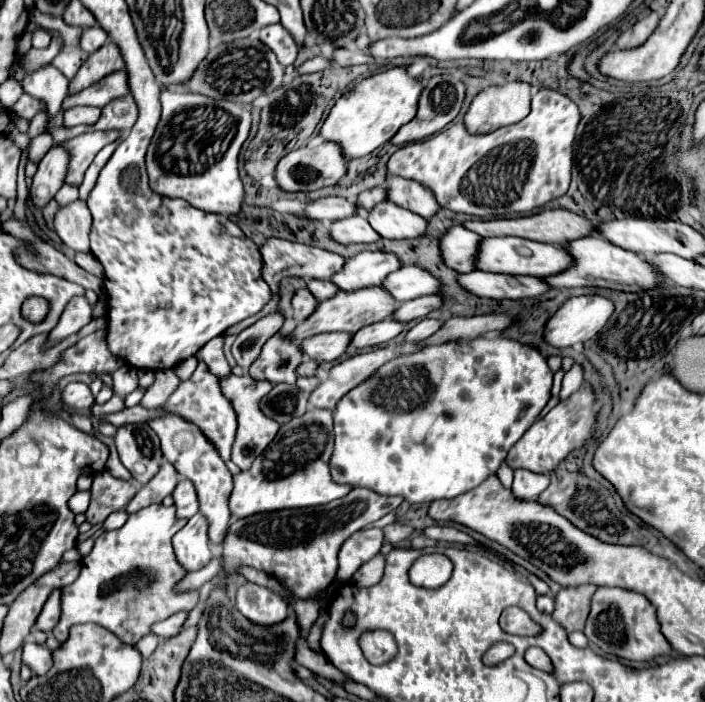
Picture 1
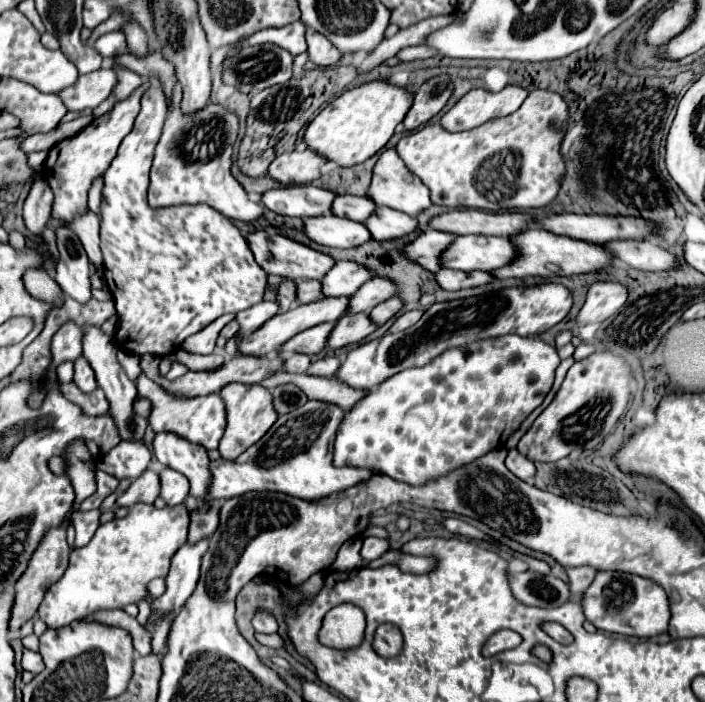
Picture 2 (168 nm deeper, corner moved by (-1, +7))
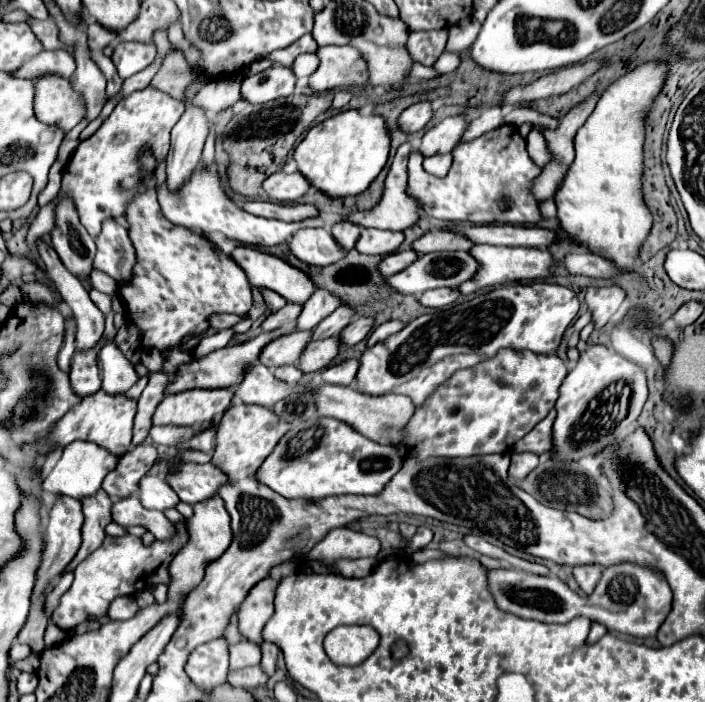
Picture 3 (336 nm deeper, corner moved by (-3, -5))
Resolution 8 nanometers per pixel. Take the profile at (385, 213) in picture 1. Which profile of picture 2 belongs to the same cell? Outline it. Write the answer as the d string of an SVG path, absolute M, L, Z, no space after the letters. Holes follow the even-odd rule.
M376 208L364 224L374 240L394 240L418 228L416 218L404 216L404 212L394 212L392 208Z

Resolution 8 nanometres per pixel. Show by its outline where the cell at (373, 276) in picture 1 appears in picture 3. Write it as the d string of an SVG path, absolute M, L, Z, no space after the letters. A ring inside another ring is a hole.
M314 292L308 302L304 302L304 310L296 320L296 326L300 330L312 330L318 320L324 320L340 306L340 300L332 296L330 292Z

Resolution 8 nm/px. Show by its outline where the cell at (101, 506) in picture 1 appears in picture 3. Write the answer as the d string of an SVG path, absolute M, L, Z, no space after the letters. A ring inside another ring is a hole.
M100 490L94 496L82 500L84 526L82 526L82 546L66 570L74 570L90 552L94 552L104 540L104 526L112 522L112 500Z

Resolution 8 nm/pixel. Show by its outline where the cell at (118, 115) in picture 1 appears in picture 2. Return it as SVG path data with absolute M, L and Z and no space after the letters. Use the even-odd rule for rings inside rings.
M114 66L114 72L116 72L118 82L116 82L114 90L110 92L110 96L92 112L94 118L106 114L112 108L112 104L116 104L118 100L124 100L124 96L130 96L130 92L134 88L138 88L138 84L142 84L142 78L136 72L132 72L132 70L124 68L124 66Z

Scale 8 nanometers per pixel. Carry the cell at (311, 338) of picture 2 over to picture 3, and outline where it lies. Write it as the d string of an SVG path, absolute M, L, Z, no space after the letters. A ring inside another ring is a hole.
M312 330L280 336L262 350L260 362L268 368L278 368L278 366L286 366L286 364L298 366L300 352L304 352L304 346L308 346L310 342L312 342Z

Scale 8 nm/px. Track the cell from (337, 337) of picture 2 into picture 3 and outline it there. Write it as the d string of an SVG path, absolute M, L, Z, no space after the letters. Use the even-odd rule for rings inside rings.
M332 336L328 340L314 340L312 344L308 344L308 348L300 358L300 370L302 372L322 370L330 366L330 362L338 356L340 350L342 350L342 344L338 342L338 336Z

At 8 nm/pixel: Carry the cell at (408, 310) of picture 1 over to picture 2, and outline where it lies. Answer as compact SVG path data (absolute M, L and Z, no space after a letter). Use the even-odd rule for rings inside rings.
M394 296L394 298L388 298L388 300L384 300L382 304L378 304L378 306L372 308L370 320L380 326L380 324L384 324L386 320L390 320L390 318L400 310L400 306L402 306L402 302L400 302L396 296Z

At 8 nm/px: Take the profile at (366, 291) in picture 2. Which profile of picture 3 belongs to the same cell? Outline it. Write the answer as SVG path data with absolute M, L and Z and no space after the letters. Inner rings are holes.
M344 304L334 310L326 320L322 320L316 330L314 330L314 340L322 340L322 338L330 338L336 336L338 332L342 332L344 326L348 326L354 320L356 312L352 312L352 308L344 308Z

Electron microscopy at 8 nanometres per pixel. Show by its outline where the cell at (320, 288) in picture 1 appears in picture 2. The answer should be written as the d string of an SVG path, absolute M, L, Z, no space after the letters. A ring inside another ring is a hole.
M298 280L296 282L296 302L308 304L322 298L322 284L318 280Z

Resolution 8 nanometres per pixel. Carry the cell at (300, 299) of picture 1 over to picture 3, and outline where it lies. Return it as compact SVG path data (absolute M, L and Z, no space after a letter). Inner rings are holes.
M262 290L262 296L264 296L266 306L268 306L270 312L278 312L278 308L284 308L286 306L286 300L280 294L272 292L272 290Z

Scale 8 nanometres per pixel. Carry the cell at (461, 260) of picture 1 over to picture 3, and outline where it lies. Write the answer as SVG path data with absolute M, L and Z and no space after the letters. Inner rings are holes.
M412 248L400 250L400 252L386 256L378 268L380 268L382 276L394 276L396 272L402 272L402 268L408 268L408 264L412 264L412 260L416 260L416 256L418 256L418 252L412 252Z

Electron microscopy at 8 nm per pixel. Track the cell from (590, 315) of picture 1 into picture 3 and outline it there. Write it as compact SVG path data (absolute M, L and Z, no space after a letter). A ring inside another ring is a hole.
M618 286L586 290L586 304L588 304L588 310L592 312L592 322L594 322L596 330L604 328L612 320L612 316L618 312L624 298L626 298L626 294Z

